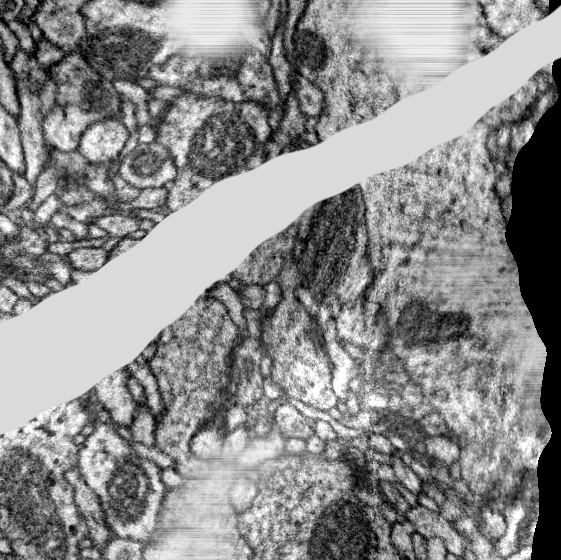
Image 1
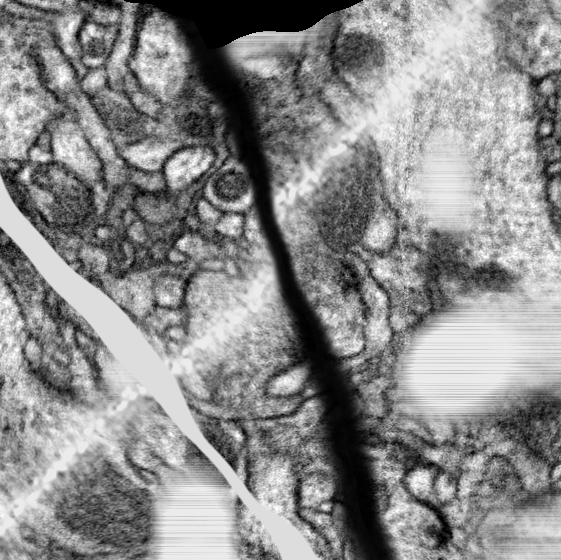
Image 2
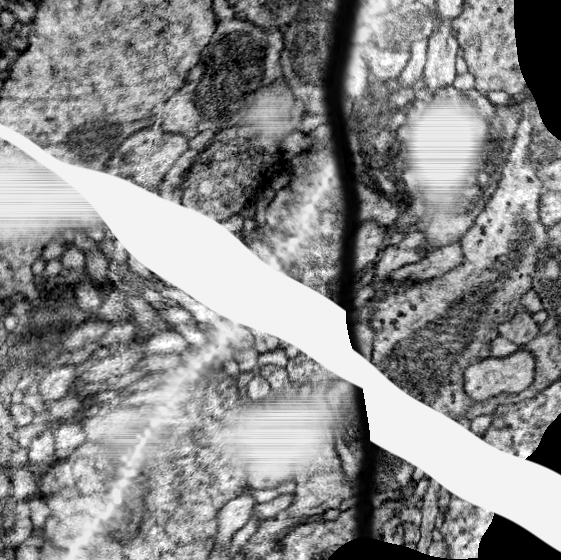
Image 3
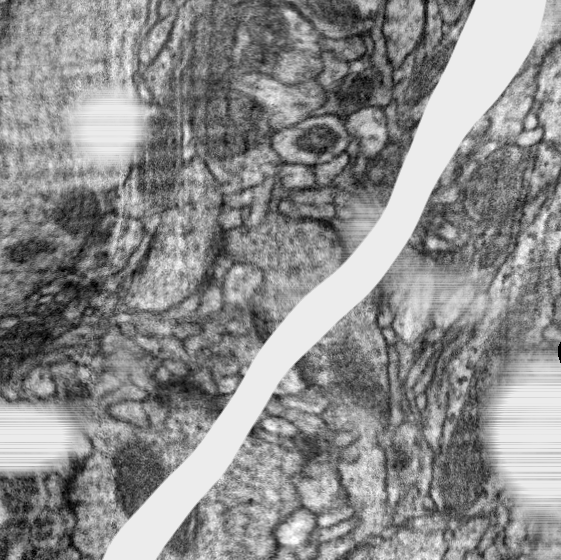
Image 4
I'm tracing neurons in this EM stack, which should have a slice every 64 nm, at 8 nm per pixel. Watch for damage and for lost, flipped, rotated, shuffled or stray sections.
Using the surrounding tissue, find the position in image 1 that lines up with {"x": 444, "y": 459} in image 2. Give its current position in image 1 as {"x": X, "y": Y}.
{"x": 417, "y": 519}

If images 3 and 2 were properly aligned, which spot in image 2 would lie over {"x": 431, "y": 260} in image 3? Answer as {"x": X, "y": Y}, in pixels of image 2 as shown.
{"x": 49, "y": 359}

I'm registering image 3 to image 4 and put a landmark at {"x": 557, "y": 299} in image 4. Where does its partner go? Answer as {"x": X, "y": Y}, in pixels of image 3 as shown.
{"x": 541, "y": 258}

